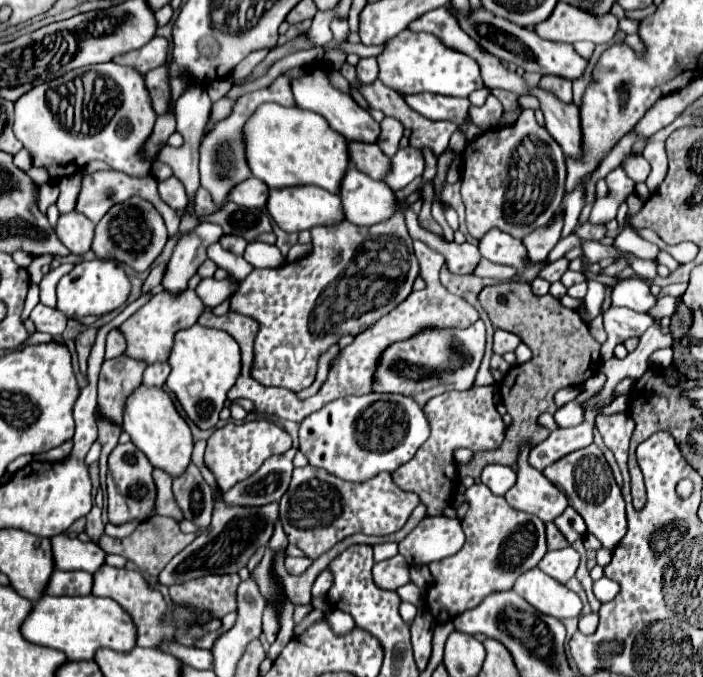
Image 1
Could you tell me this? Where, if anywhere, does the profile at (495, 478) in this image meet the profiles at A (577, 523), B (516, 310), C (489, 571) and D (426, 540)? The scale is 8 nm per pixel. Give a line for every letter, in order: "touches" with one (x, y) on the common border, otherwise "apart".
A: apart
B: touches (492, 464)
C: touches (491, 489)
D: apart

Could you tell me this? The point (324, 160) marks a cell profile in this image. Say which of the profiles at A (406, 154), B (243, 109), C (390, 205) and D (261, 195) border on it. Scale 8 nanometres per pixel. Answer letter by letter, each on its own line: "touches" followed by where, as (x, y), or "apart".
A: apart
B: touches (250, 118)
C: touches (343, 179)
D: touches (263, 181)

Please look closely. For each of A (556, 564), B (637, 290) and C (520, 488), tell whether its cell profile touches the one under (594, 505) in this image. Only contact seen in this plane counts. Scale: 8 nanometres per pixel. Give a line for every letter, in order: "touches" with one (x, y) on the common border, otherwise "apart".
A: apart
B: apart
C: touches (557, 487)

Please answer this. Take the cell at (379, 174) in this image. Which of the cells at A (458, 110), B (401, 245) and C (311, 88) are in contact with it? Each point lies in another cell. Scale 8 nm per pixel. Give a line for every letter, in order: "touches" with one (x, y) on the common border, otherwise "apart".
A: apart
B: apart
C: touches (363, 142)

